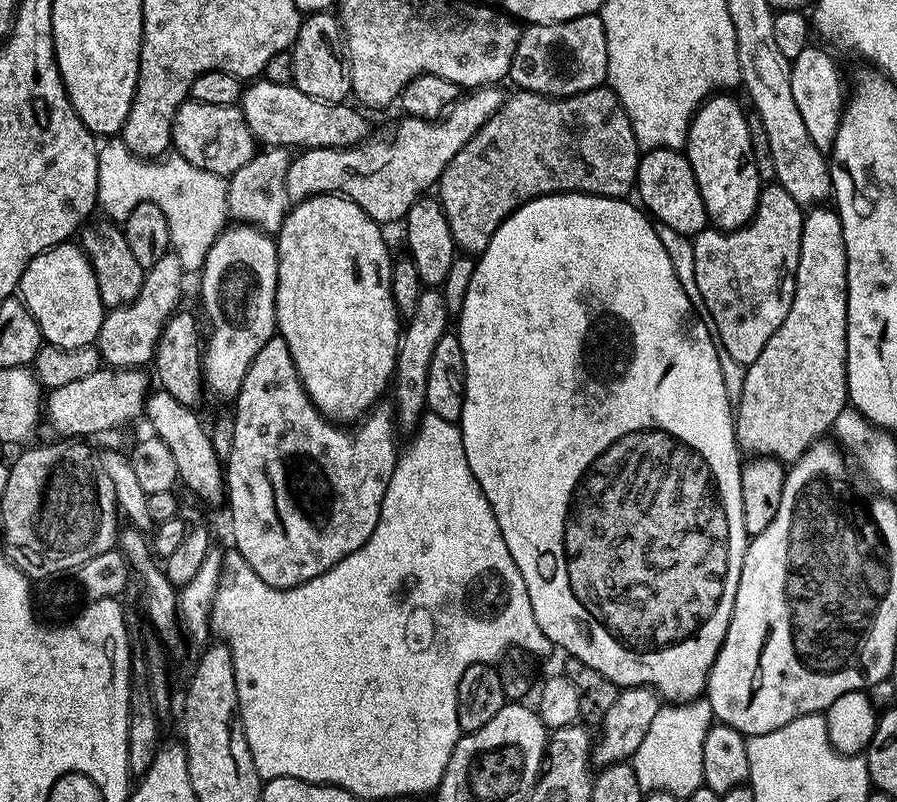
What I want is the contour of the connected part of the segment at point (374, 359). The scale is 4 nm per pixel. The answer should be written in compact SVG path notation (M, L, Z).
M312 196L309 200L301 200L291 205L290 211L284 217L276 241L276 257L278 258L278 286L276 287L276 330L281 338L290 346L290 354L294 358L294 366L300 376L300 381L313 406L324 417L333 422L359 421L368 416L377 407L380 395L389 391L396 370L396 351L400 349L402 335L402 317L392 297L392 266L393 257L388 257L388 244L384 241L381 225L364 213L355 202L346 196Z

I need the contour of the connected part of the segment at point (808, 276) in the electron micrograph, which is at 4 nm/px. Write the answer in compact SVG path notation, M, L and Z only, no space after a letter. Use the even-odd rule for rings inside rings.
M812 206L804 213L804 225L802 226L802 246L798 254L798 274L794 286L794 302L790 302L790 314L786 314L786 322L774 330L770 342L766 342L762 354L753 364L747 365L744 381L742 382L742 398L734 412L736 421L736 442L740 446L741 453L749 457L773 456L781 462L795 462L811 444L817 443L824 431L826 433L833 427L836 417L842 413L848 399L848 379L846 378L846 326L848 325L848 267L846 266L846 242L842 234L842 222L840 214L832 206Z

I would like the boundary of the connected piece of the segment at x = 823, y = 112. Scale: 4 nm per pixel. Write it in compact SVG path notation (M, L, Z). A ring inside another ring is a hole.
M810 46L802 50L798 58L791 60L790 91L794 94L794 102L802 113L802 122L806 122L806 131L810 133L814 146L818 146L820 152L828 154L832 151L832 143L838 134L844 113L846 84L844 88L844 80L840 77L840 68L836 65L835 58L827 52L827 47L824 48Z

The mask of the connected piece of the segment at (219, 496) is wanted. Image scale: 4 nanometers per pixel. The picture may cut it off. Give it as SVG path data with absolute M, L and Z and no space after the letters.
M163 390L153 391L146 401L146 420L152 423L151 431L166 442L166 446L170 446L174 462L178 462L179 483L185 484L198 499L208 504L216 504L219 500L221 503L226 496L226 472L212 445L209 429L196 414Z

